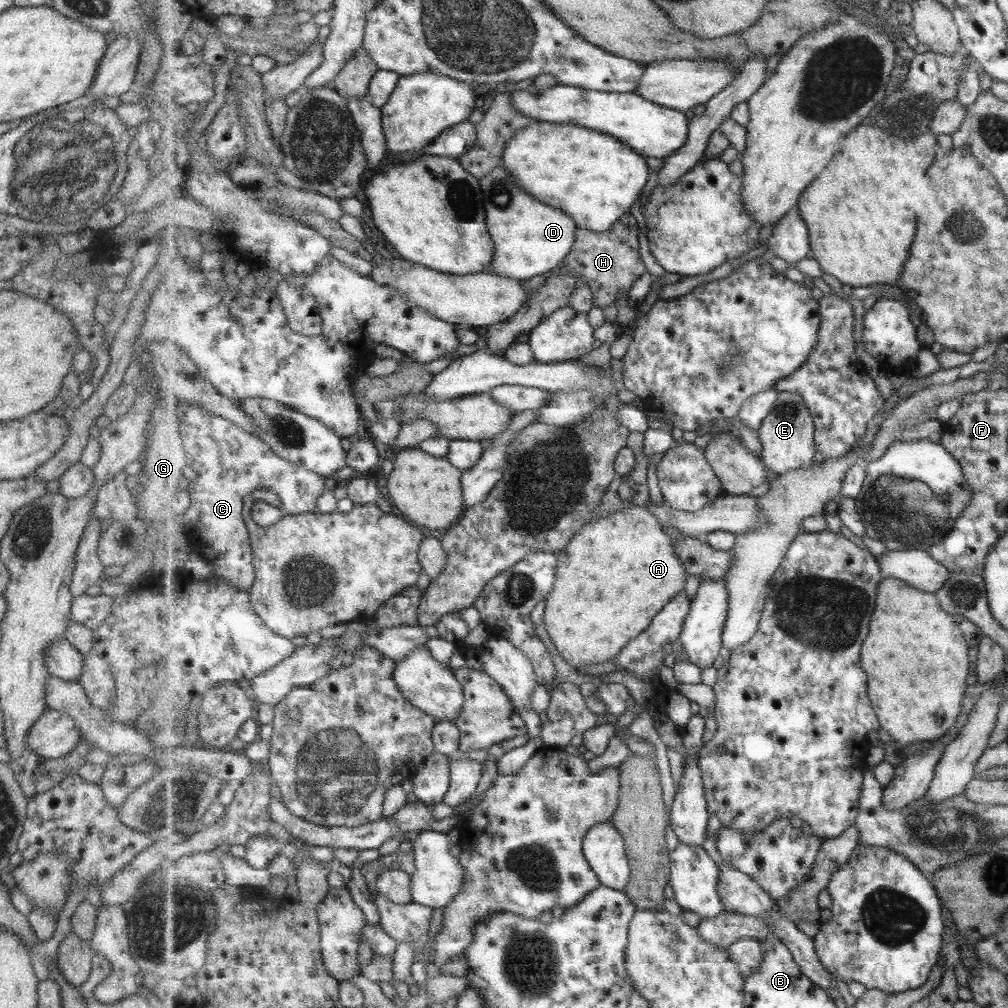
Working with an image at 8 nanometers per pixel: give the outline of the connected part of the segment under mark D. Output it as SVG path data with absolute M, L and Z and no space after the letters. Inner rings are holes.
M504 163L480 179L484 190L489 234L496 243L490 271L517 280L549 274L557 270L576 241L576 222L561 210L555 210L531 194L525 194L516 178L505 170Z

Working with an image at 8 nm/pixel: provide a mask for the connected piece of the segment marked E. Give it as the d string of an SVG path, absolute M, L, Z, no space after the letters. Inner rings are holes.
M782 392L770 415L756 433L763 446L762 460L770 475L782 475L789 470L808 469L815 458L816 442L813 415L805 399L797 392Z

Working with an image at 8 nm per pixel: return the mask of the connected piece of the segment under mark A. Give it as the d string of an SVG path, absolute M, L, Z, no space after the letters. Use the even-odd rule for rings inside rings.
M634 506L627 509L619 510L610 514L607 518L601 518L594 521L595 524L589 522L585 523L585 530L581 530L581 534L577 534L577 538L572 538L573 542L562 550L556 553L559 559L559 565L556 570L556 585L553 592L549 594L546 600L546 611L544 614L544 624L546 630L550 635L556 650L560 656L577 672L583 673L583 666L589 664L603 664L607 660L616 660L621 651L637 638L643 634L653 619L663 610L681 591L684 591L685 582L689 578L687 570L685 570L684 563L680 561L679 555L676 553L675 544L673 540L665 533L665 529L660 523L660 519L648 509L646 506Z

